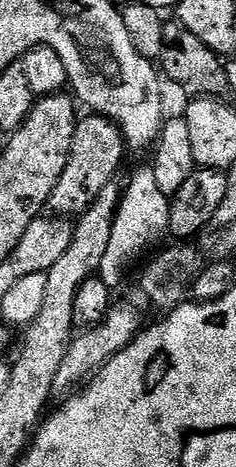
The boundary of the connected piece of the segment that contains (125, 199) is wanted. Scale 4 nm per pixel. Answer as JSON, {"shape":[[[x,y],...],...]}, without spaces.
{"shape":[[[152,166],[141,167],[129,179],[129,187],[124,188],[121,204],[115,217],[115,225],[111,229],[111,245],[107,245],[107,253],[103,253],[103,265],[99,278],[110,289],[117,286],[129,275],[129,270],[137,263],[137,258],[144,251],[149,251],[161,238],[166,238],[169,229],[170,196],[155,185],[155,173]]]}

